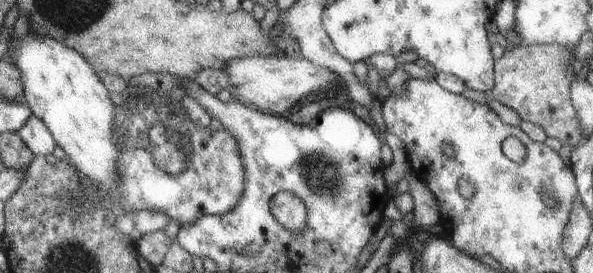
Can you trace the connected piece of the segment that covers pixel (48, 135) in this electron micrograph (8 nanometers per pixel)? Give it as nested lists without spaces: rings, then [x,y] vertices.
[[[35,113],[29,116],[18,134],[35,156],[46,156],[57,149],[58,143],[50,127]]]

